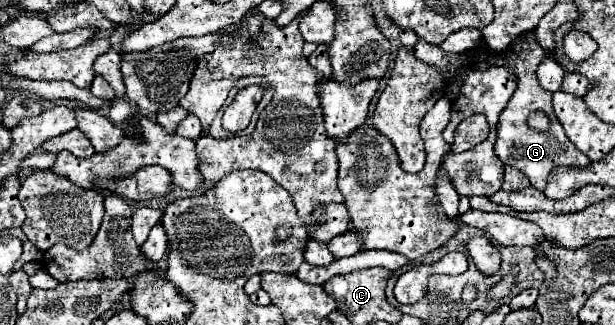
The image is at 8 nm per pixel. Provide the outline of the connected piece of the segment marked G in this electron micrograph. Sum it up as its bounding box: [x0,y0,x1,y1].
[449,31,591,191]

